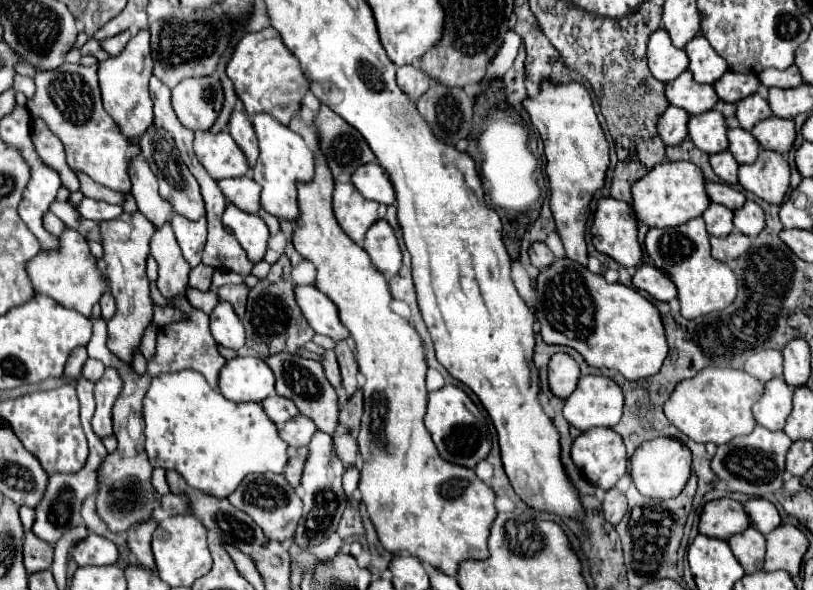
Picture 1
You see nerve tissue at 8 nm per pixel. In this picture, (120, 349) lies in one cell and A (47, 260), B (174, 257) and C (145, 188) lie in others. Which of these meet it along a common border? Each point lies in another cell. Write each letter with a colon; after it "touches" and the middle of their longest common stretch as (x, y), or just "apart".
A: touches (108, 280)
B: touches (150, 239)
C: touches (147, 218)

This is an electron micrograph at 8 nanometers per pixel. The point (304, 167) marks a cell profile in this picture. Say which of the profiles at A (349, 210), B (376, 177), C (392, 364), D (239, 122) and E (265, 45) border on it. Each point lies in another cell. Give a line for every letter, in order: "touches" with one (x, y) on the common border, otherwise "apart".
A: apart
B: apart
C: touches (297, 190)
D: touches (257, 141)
E: touches (272, 116)

